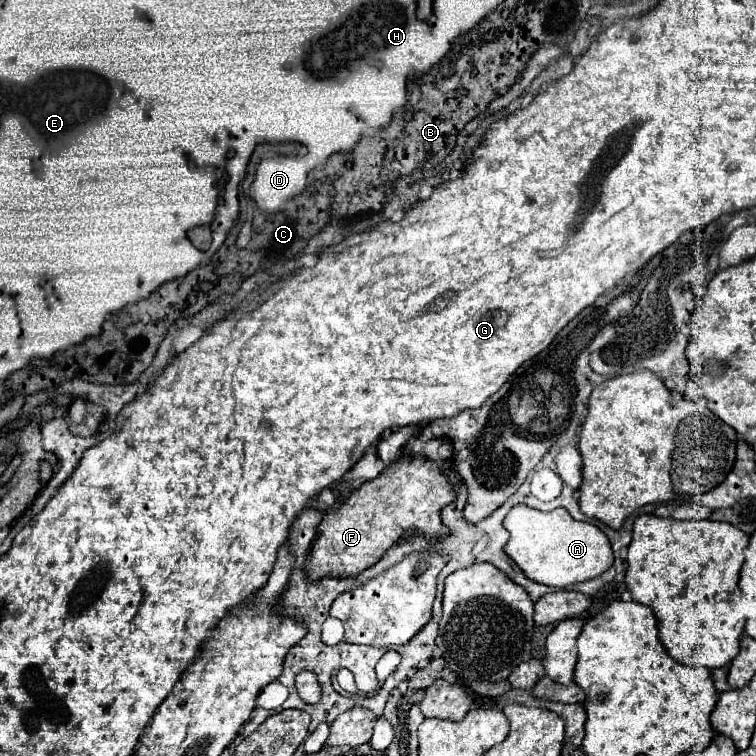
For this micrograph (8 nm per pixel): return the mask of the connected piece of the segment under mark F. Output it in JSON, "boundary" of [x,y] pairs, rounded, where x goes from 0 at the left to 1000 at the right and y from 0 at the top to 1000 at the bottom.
{"boundary":[[[562,606],[528,608],[507,622],[496,635],[483,638],[467,648],[462,659],[438,669],[419,698],[417,720],[401,746],[409,767],[430,762],[462,765],[485,754],[541,701],[549,698],[560,706],[586,704],[589,696],[581,685],[586,669],[602,661],[602,648],[581,624],[578,614]]]}

